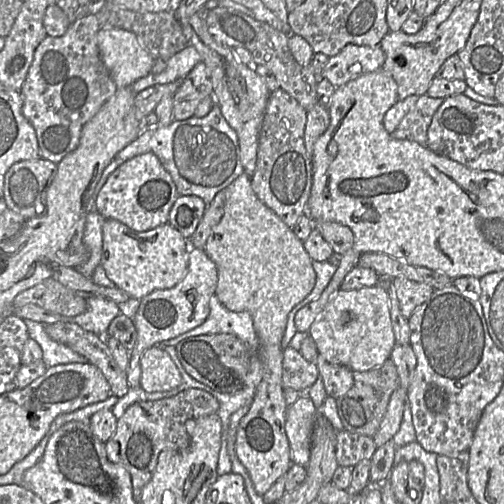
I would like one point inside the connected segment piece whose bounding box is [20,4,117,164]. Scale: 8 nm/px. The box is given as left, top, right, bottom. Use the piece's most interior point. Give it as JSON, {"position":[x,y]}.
{"position":[67,83]}

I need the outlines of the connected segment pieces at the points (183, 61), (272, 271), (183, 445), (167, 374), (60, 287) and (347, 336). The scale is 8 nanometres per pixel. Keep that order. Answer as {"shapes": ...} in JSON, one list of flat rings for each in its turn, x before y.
{"shapes":[[[187,46,165,61,166,67,161,73,149,73,132,83,131,89,136,94,155,85,180,81,199,61,201,57,197,49]],[[243,172,225,187,225,190,226,201,223,216,209,235,204,249,217,268,215,295,227,309,234,312,247,311,252,315,259,340,258,353,262,363,262,378,248,412,239,422,236,431,235,453,247,470,255,491,263,496,281,476,285,476,293,464,290,444,285,431,288,406,283,397,284,349,281,342,290,311,311,293,315,285,316,273,303,241,297,238,292,228,288,227,257,198,251,187,251,176]],[[189,388,168,398,136,402,117,419,115,433,105,444,107,457,111,462,123,466,129,472,133,496,138,503,143,487,152,478,160,453,165,450,186,450,191,442,186,427,187,422,217,414,218,409,219,401,212,393]],[[159,345,144,351,140,365,140,387,148,393,168,391,181,383,177,367]],[[50,277,19,293,13,305,17,308,34,304,53,314,75,317,87,309,88,298,87,292,76,292]],[[384,283,372,287,338,292,328,301,325,308,312,323,308,336,315,342,318,354,327,362,345,366,354,371,369,371,382,366,396,344,391,318,389,290]]]}

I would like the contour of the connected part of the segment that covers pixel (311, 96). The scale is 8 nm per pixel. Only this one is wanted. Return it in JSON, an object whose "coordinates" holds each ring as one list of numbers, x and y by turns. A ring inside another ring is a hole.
{"coordinates":[[220,6,208,11,206,26,218,43,229,48,246,48,251,53,252,64,266,66,274,74,280,88,296,99,306,111,319,103,317,84,321,79,310,64,299,65,295,61,288,46,289,34,242,12]]}

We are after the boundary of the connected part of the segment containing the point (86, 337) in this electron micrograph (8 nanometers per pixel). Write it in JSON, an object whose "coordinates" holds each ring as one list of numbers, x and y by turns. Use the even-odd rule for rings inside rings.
{"coordinates":[[69,321,44,326,54,340,68,345,101,370,109,383,111,395,117,398,126,395,129,390,127,372,119,367,107,346,107,334,95,334]]}

